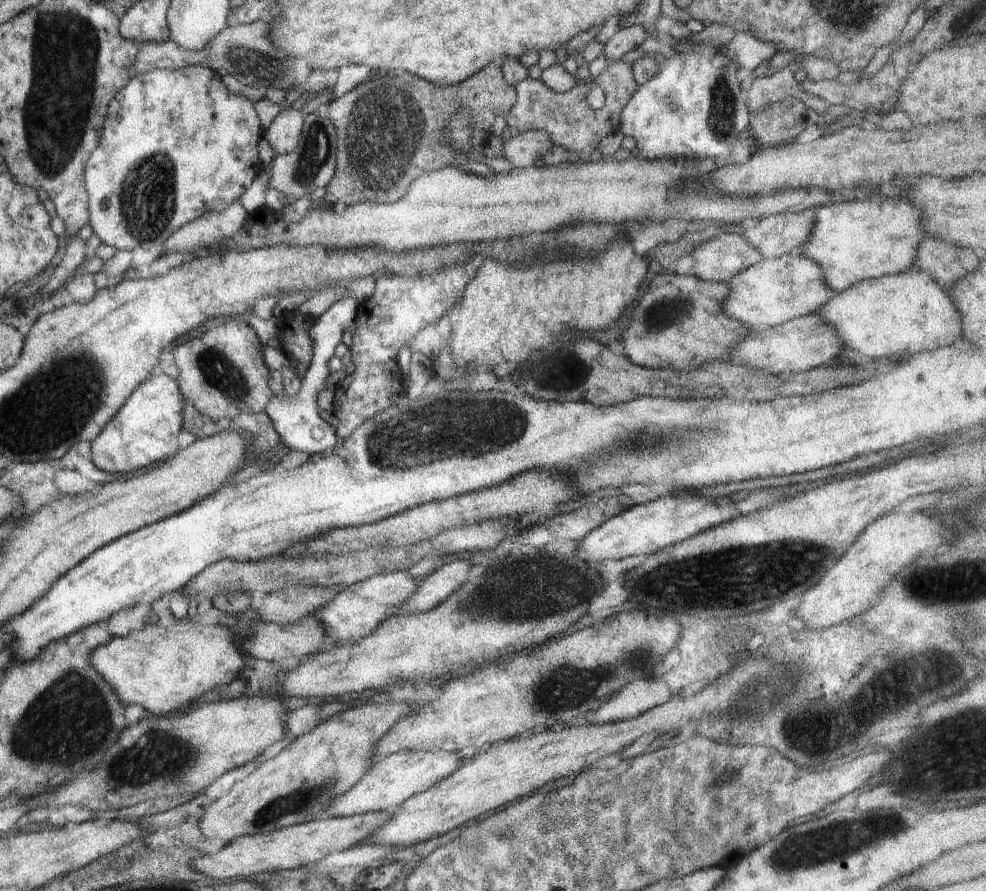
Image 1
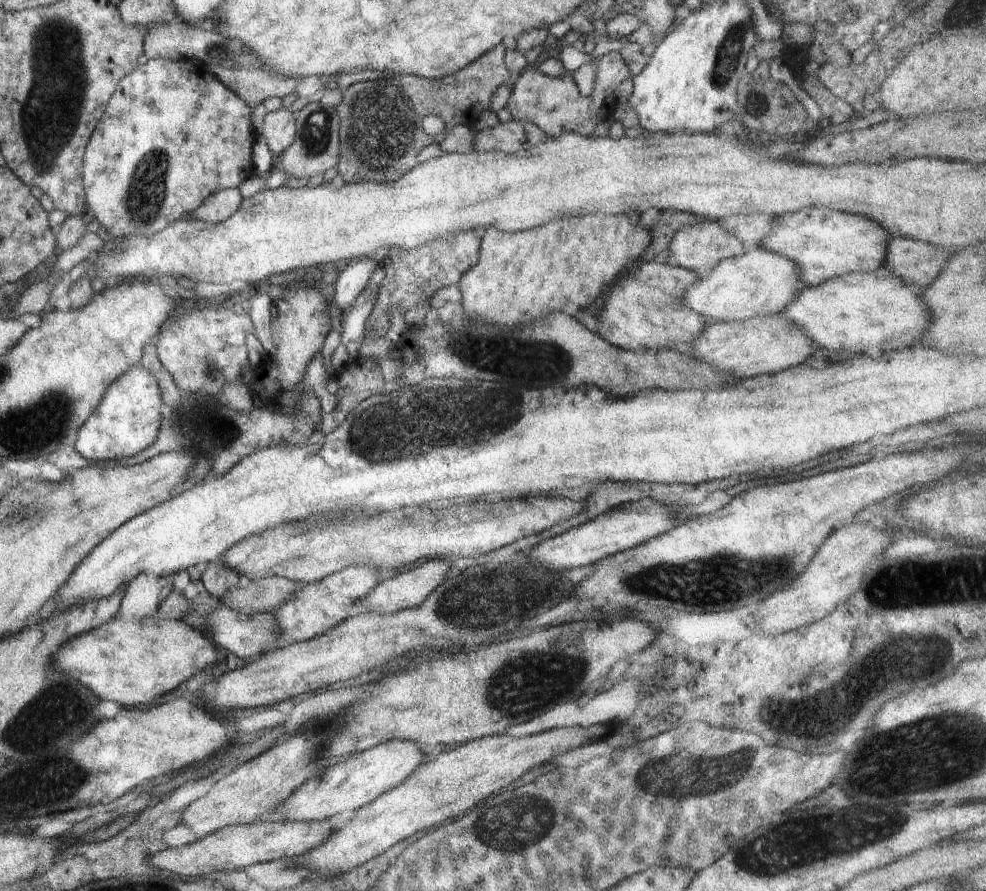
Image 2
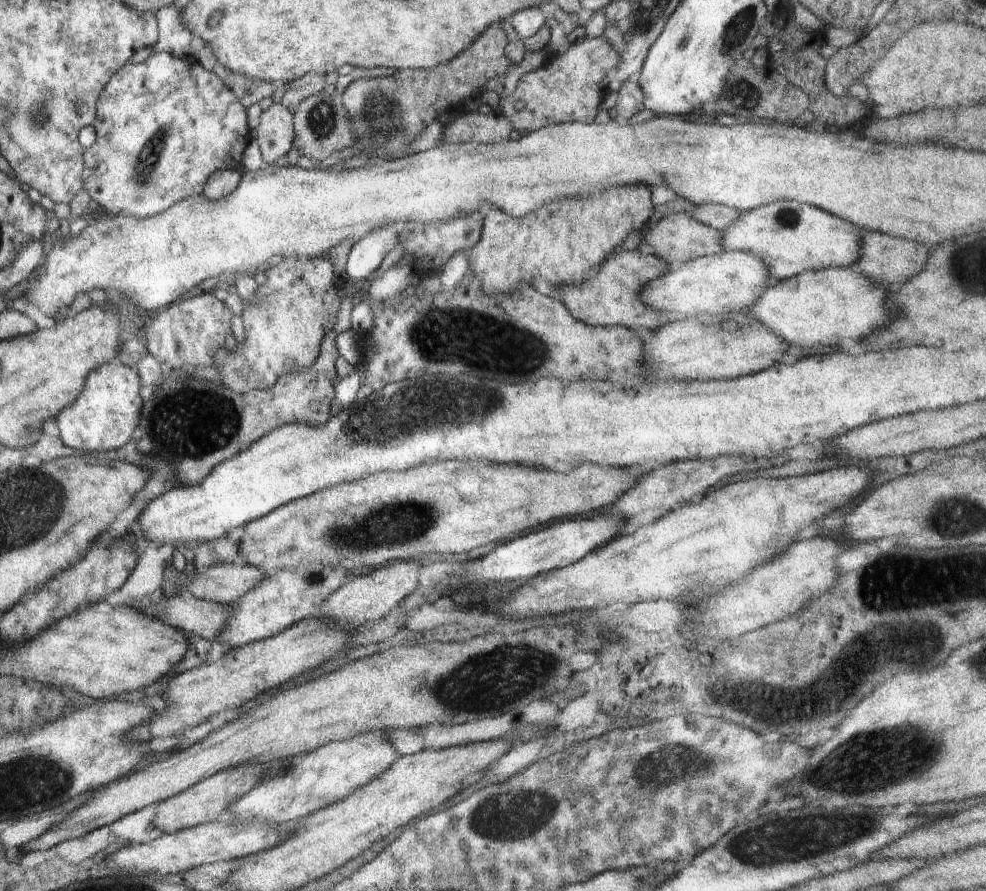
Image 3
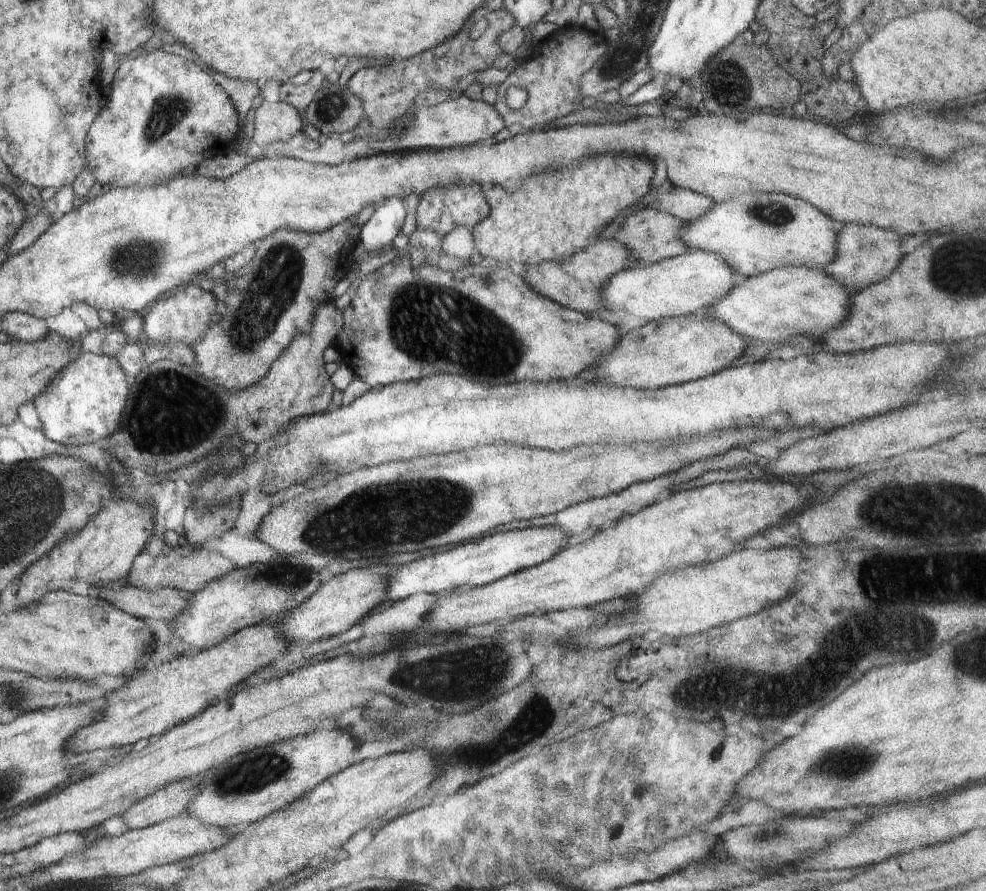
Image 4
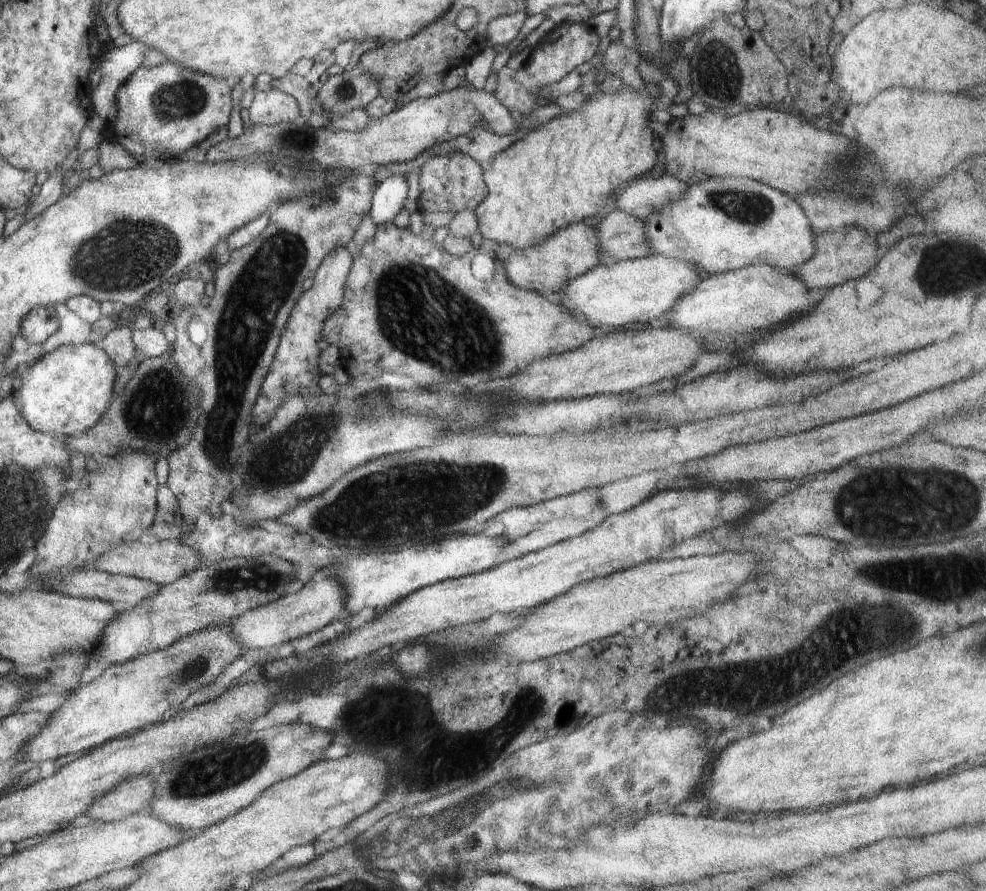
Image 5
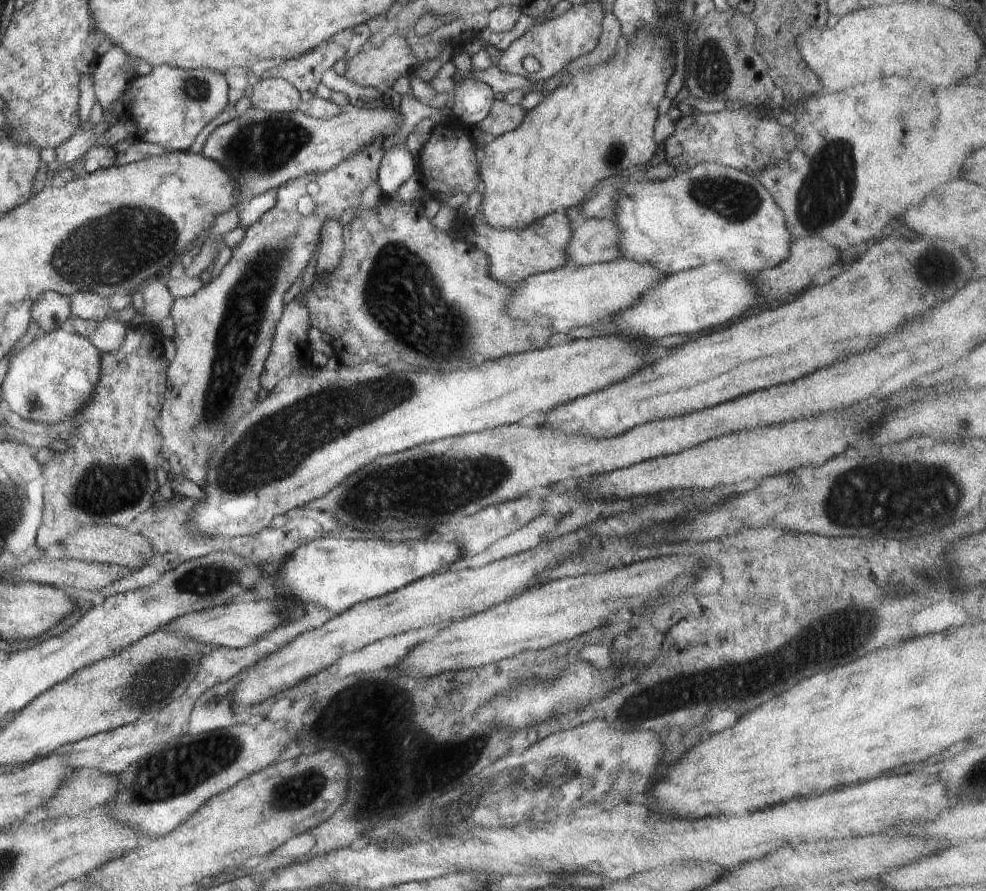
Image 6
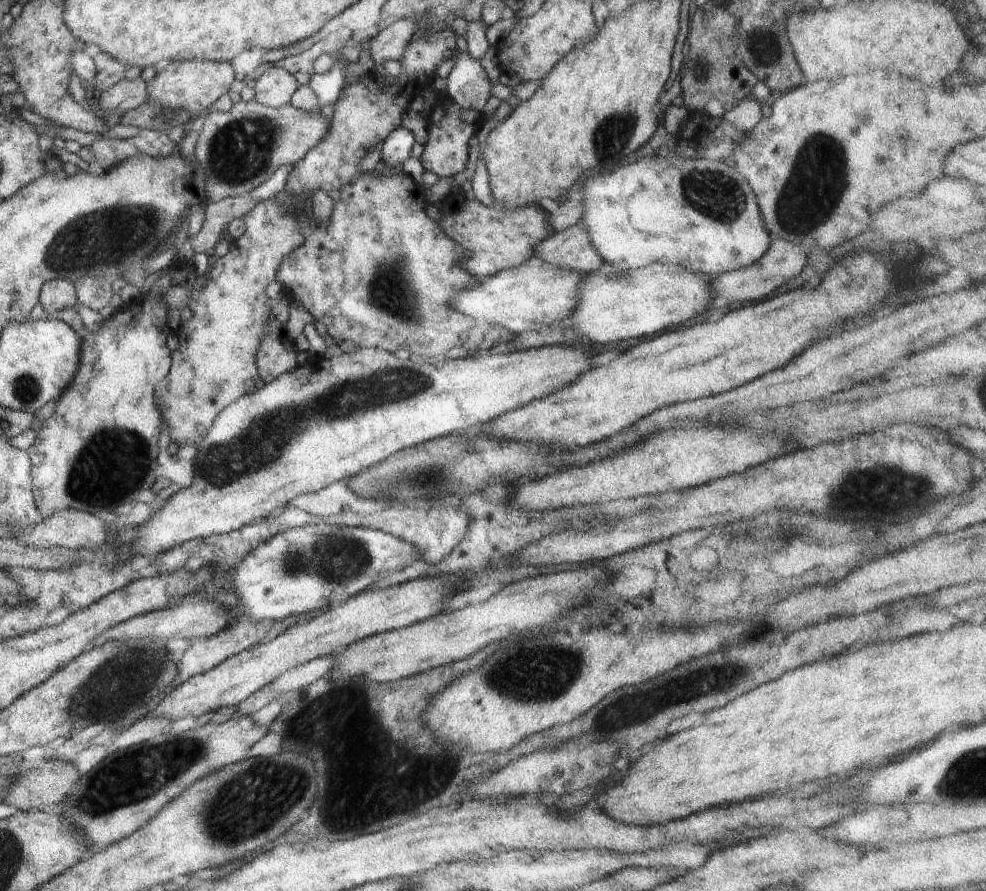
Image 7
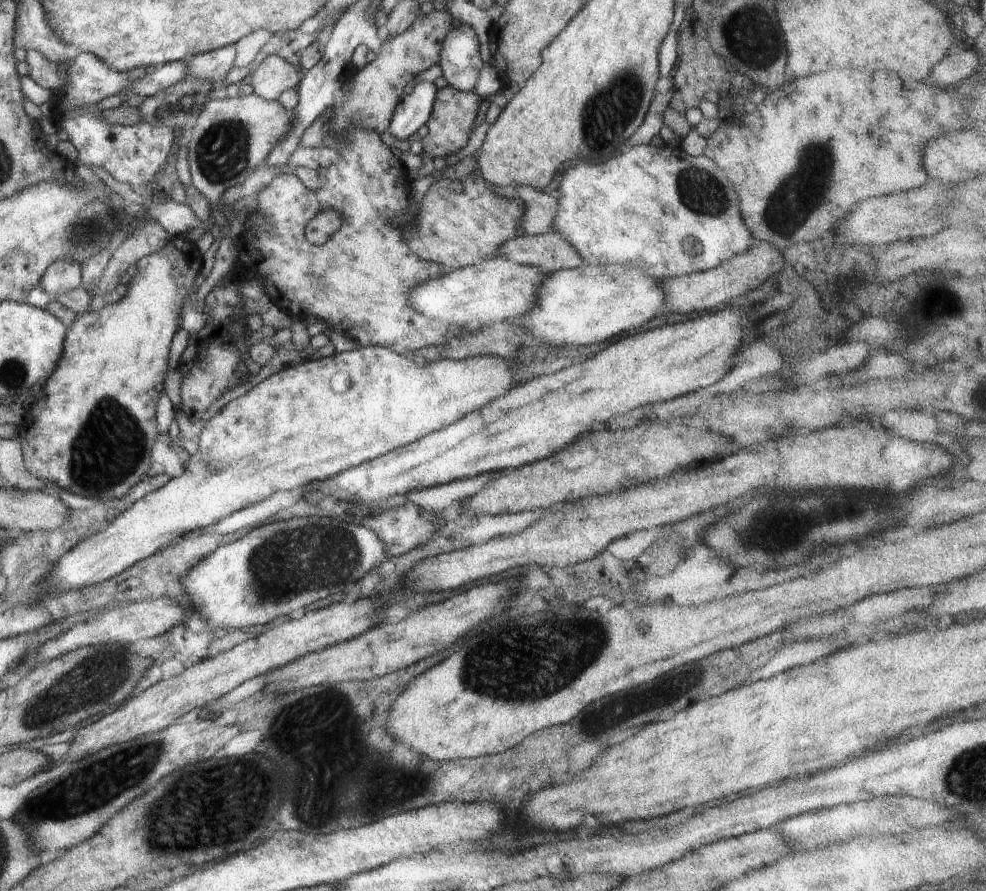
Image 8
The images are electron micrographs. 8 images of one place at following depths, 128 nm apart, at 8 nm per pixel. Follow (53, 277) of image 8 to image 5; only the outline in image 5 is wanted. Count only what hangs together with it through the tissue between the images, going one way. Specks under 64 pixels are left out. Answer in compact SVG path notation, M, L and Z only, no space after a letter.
M37 307L25 316L20 335L33 345L41 345L57 331L58 325L54 307Z

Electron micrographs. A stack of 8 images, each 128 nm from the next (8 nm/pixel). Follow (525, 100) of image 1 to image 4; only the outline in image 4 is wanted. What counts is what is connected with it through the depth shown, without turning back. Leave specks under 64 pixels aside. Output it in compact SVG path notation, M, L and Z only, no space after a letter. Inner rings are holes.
M580 26L560 27L543 44L540 56L526 60L522 66L512 71L498 87L494 108L503 118L505 126L520 124L526 131L544 128L545 125L570 114L586 96L581 91L581 78L608 52L609 42L605 35L590 33ZM509 86L518 86L528 92L528 99L521 110L511 110L506 105L505 94Z

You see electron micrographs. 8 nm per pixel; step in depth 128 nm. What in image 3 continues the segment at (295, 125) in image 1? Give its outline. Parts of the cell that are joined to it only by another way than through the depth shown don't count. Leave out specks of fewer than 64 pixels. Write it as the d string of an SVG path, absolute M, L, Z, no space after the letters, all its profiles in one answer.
M274 103L260 116L254 138L258 141L264 164L282 163L295 139L293 112Z

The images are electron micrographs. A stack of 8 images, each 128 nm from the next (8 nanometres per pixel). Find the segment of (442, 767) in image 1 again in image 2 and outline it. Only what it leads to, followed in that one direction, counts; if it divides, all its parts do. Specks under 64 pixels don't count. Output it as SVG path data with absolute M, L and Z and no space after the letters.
M386 741L355 754L350 760L327 766L322 779L312 779L304 783L283 805L279 805L276 816L273 817L300 822L341 819L399 787L418 767L427 762L427 758L430 755L418 748L414 741Z

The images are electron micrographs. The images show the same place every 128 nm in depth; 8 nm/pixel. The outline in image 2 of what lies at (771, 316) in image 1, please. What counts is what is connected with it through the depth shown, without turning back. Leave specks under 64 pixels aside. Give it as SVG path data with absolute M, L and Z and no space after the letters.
M748 247L744 254L721 260L710 272L700 275L699 282L685 292L681 303L701 314L707 322L726 323L782 313L799 297L803 288L806 286L801 281L801 268L791 258L764 248Z

